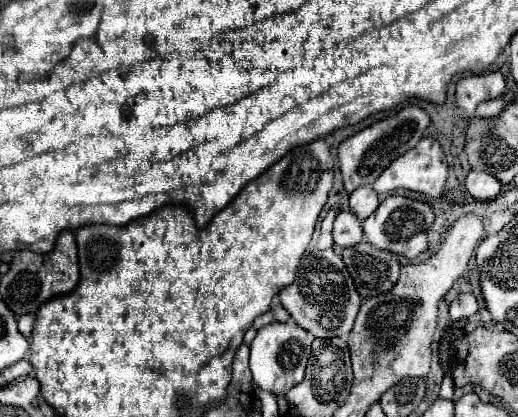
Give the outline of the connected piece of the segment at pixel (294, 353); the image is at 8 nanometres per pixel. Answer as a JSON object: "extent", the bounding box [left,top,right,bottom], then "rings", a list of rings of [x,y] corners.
{"extent":[250,323,314,395],"rings":[[[270,323],[258,329],[258,335],[250,345],[250,371],[256,385],[274,395],[282,395],[298,385],[304,379],[312,341],[314,337],[296,323]]]}

